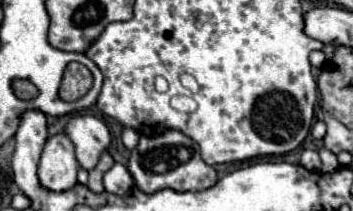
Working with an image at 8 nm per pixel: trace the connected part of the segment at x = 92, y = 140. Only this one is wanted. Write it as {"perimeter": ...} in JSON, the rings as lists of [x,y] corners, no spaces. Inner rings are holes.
{"perimeter":[[[76,115],[64,127],[66,137],[74,143],[76,159],[86,171],[94,169],[100,155],[110,145],[110,131],[102,119],[92,115]]]}

